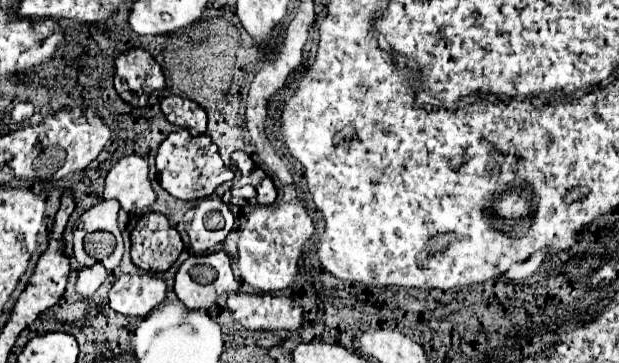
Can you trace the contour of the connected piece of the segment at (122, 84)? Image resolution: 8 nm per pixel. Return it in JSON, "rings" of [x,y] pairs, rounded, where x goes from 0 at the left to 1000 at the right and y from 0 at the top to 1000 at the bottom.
{"rings":[[[207,138],[187,160],[184,242],[216,298],[233,298],[249,248],[265,248],[265,198],[236,138]]]}

